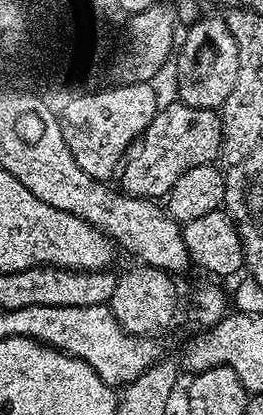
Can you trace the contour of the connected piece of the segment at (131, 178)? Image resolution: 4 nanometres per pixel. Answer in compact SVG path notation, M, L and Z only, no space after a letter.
M175 103L158 110L142 136L130 144L120 166L120 189L123 193L149 199L165 198L184 171L200 167L198 161L194 161L194 113L198 113L199 109Z

